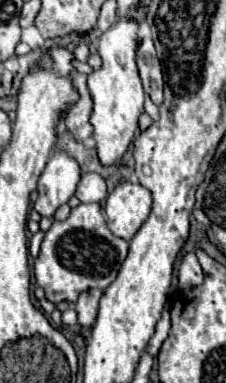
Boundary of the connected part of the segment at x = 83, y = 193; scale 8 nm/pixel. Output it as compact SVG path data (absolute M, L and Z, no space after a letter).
M84 173L80 177L80 183L78 183L74 195L80 199L80 203L104 201L106 195L108 195L106 193L106 183L98 173Z

